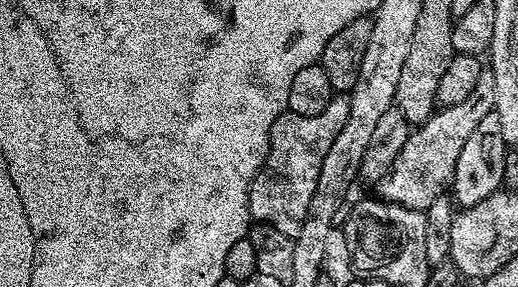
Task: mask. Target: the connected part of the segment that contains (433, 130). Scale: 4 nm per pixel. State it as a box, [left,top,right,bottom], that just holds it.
[375,70,496,212]

